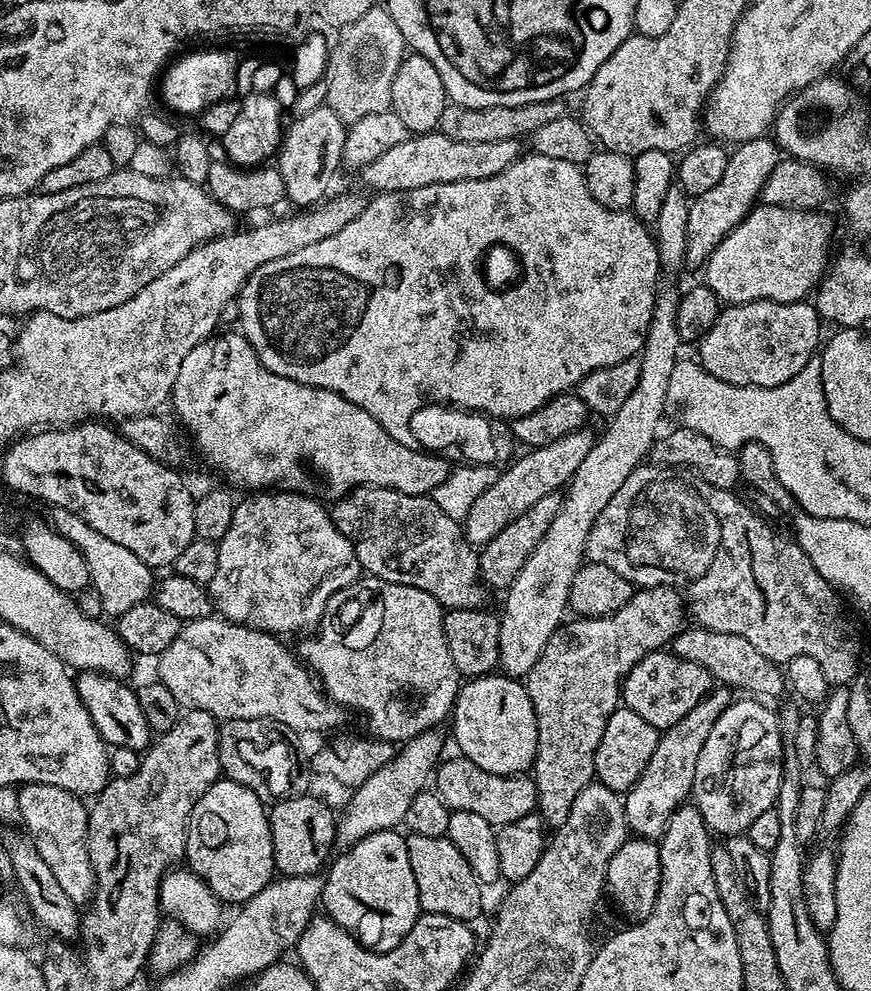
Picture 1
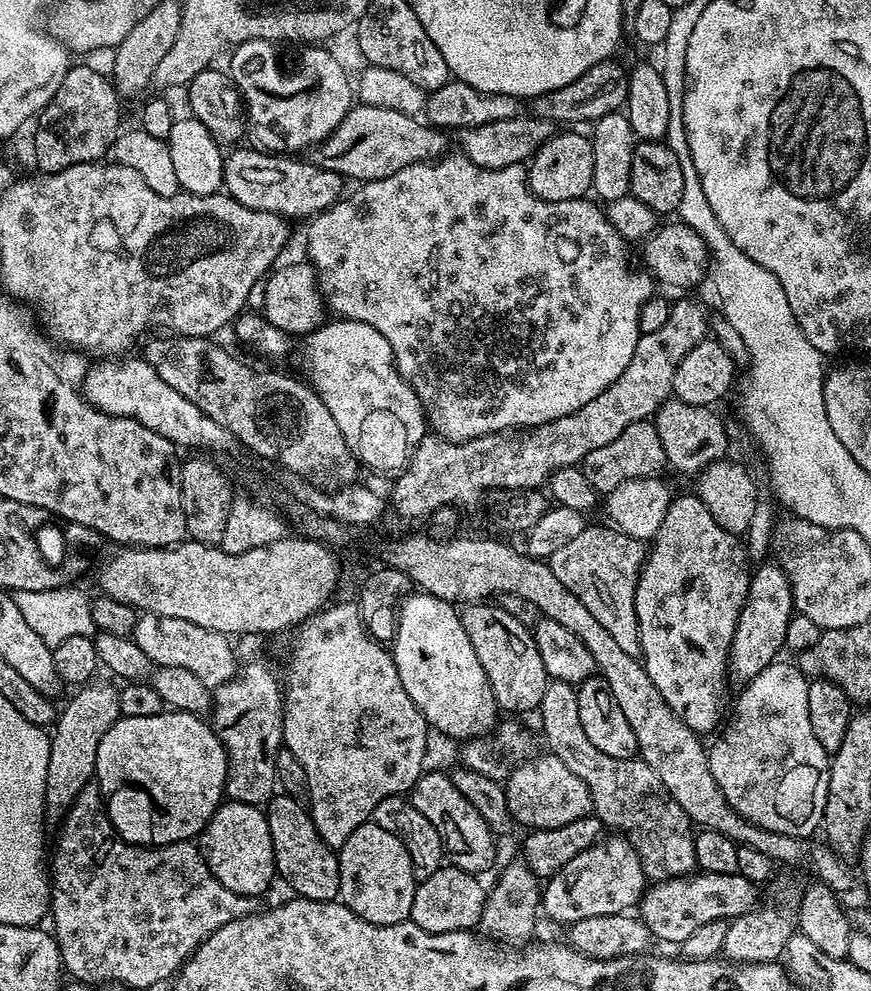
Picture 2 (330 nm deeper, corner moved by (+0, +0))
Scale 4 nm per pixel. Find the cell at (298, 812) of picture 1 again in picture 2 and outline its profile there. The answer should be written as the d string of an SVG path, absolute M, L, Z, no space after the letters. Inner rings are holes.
M287 794L273 795L266 805L270 842L274 846L277 877L305 900L336 900L340 895L339 855L318 834L311 811L301 801Z

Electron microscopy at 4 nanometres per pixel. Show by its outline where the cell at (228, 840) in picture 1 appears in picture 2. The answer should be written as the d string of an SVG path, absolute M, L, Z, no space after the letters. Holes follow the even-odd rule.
M237 800L221 803L200 833L198 847L210 874L214 874L226 890L234 890L234 894L263 897L272 880L277 879L268 817L255 804L243 804Z

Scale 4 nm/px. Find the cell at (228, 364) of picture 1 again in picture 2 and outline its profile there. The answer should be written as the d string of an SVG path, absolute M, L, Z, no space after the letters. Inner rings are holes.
M332 318L303 337L304 368L311 388L334 414L346 446L365 469L396 474L426 435L424 404L396 369L390 342L366 322Z

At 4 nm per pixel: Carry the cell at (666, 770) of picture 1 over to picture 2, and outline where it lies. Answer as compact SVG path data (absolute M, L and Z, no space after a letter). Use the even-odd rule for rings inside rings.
M619 834L597 842L578 858L570 858L562 870L547 877L542 888L542 912L556 924L575 926L579 920L597 920L599 916L619 916L635 909L646 891L644 867L636 849Z

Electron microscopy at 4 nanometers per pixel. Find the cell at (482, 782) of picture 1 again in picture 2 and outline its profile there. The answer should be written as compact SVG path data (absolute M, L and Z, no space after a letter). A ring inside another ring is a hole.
M551 754L543 755L533 755L531 760L517 766L504 784L513 821L517 825L525 824L528 830L566 826L566 822L578 822L578 818L593 811L592 795L586 782L571 772L566 762Z

